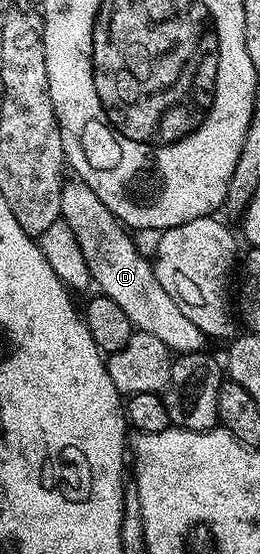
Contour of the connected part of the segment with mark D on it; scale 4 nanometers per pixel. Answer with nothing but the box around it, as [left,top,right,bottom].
[60,180,206,355]

